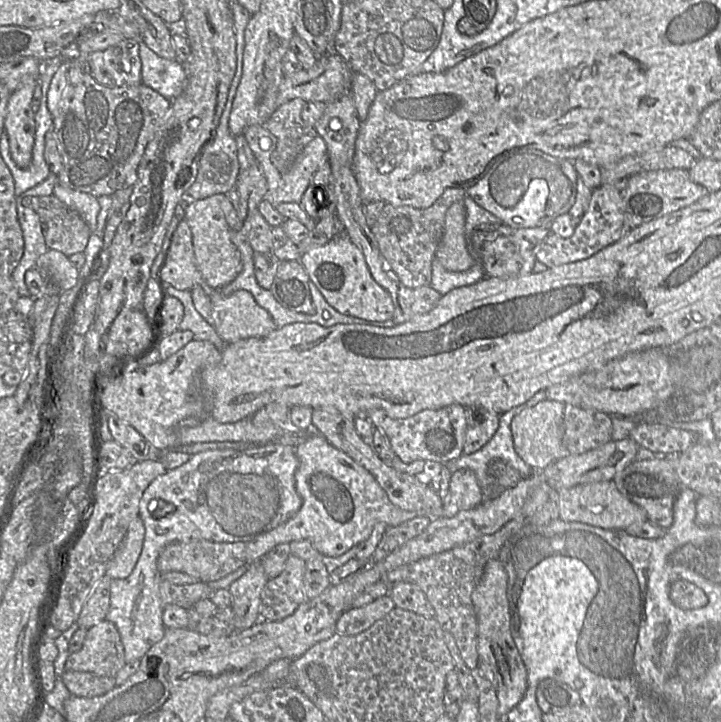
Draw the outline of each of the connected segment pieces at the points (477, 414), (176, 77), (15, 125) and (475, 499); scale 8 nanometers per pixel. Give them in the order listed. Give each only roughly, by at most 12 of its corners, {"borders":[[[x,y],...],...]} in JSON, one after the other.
{"borders":[[[466,407],[463,455],[481,449],[495,435],[500,415]],[[141,43],[142,84],[173,101],[186,66]],[[36,79],[9,98],[4,133],[16,164],[32,160]],[[475,474],[450,475],[442,516],[451,518],[483,501]]]}

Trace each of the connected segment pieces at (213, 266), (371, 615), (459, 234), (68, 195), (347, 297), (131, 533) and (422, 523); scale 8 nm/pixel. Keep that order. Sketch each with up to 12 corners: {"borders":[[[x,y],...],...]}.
{"borders":[[[226,194],[189,203],[197,267],[215,290],[243,268]],[[389,594],[338,619],[336,633],[357,635],[384,618],[395,604]],[[463,199],[448,209],[435,254],[449,271],[477,264],[469,250]],[[56,185],[53,196],[77,211],[94,234],[97,197]],[[346,235],[302,252],[312,284],[341,314],[392,319],[390,294]],[[130,524],[112,557],[107,576],[125,579],[142,551],[145,526]],[[432,519],[388,527],[373,554],[380,561],[421,534]]]}

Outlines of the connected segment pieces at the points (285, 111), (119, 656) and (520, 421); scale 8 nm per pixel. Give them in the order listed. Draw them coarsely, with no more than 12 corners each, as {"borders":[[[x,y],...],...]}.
{"borders":[[[305,103],[282,104],[264,124],[276,138],[270,160],[281,176],[318,136]],[[116,626],[87,630],[66,671],[114,677],[126,665]],[[543,400],[511,422],[516,453],[534,471],[569,455],[565,403]]]}

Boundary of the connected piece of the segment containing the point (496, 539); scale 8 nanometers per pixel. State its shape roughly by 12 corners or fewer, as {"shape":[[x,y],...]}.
{"shape":[[527,520],[400,566],[418,586],[463,662],[479,663],[472,593],[487,562]]}

